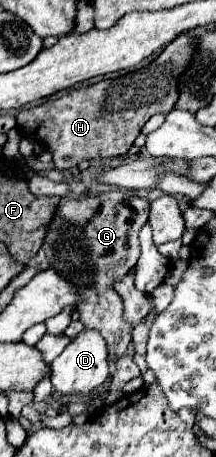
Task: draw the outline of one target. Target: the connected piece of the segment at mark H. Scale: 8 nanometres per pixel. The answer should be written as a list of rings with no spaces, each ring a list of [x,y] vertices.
[[[181,34],[149,66],[127,74],[125,78],[103,80],[87,88],[73,90],[61,98],[17,112],[17,126],[29,138],[41,142],[53,152],[53,164],[69,170],[81,160],[99,160],[123,156],[133,146],[143,124],[157,112],[171,112],[179,98],[179,76],[189,68],[197,50],[197,38]]]

